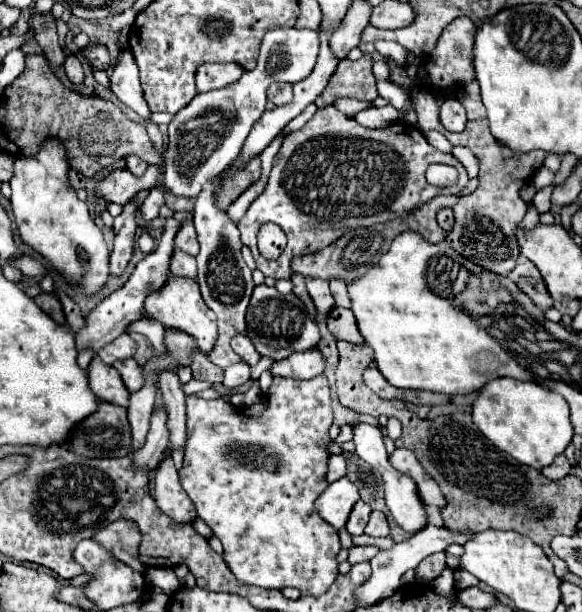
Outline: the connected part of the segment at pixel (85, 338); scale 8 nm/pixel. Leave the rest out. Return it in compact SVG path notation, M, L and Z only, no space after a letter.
M168 218L166 224L164 224L164 232L162 232L162 238L160 238L160 244L154 252L150 252L134 270L134 274L130 276L130 280L120 288L116 290L114 294L110 294L102 304L98 304L88 316L86 316L86 326L76 334L76 348L82 350L82 348L92 348L92 350L100 350L102 346L110 344L112 340L116 340L118 336L122 336L126 332L126 328L136 322L136 320L142 320L146 316L146 310L144 310L144 300L148 294L160 290L166 282L166 278L170 276L170 256L174 252L174 236L180 228L180 222L176 218Z

